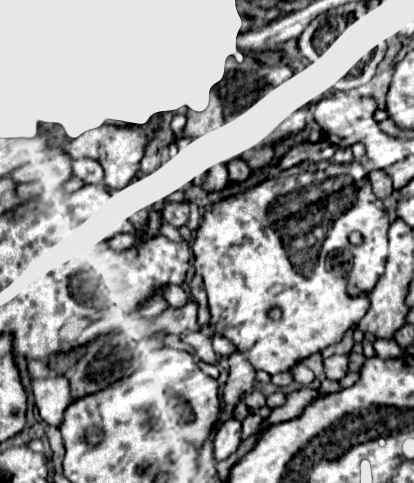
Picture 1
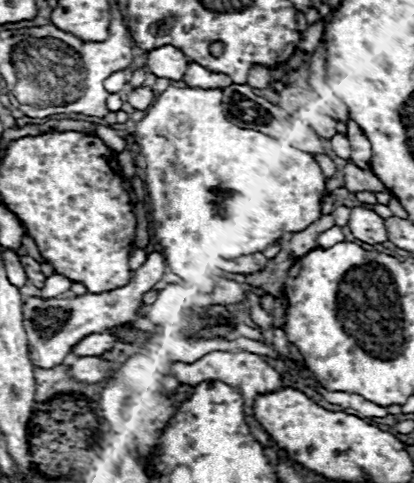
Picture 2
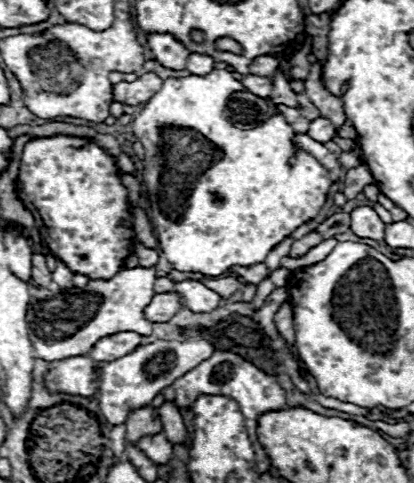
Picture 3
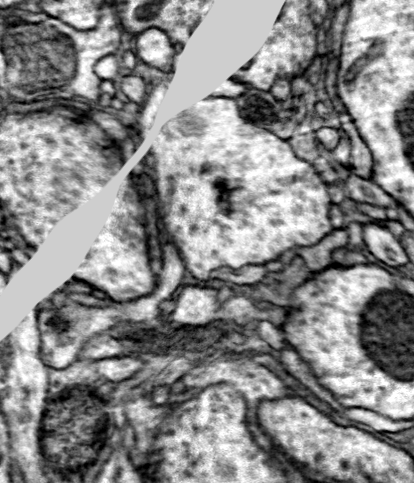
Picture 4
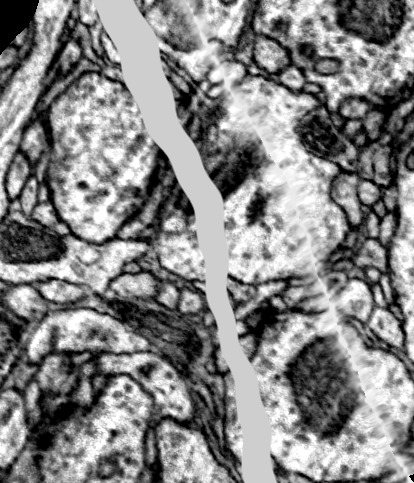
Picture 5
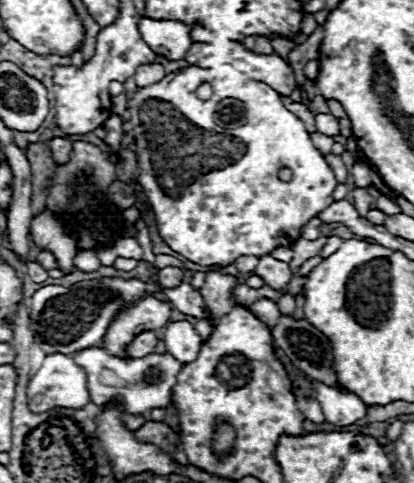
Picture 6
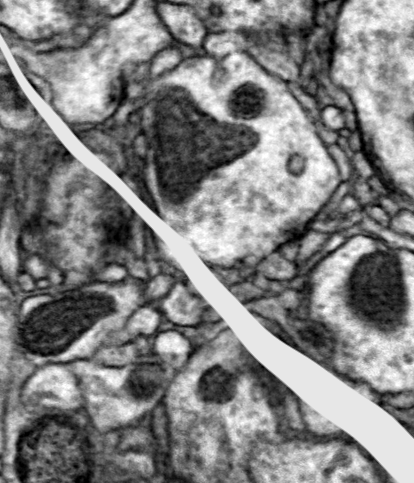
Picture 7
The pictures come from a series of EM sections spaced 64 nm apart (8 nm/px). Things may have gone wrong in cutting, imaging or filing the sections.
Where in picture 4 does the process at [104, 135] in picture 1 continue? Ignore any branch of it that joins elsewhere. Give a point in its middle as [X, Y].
[196, 306]

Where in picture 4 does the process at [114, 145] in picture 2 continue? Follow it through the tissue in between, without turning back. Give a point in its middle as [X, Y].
[113, 128]

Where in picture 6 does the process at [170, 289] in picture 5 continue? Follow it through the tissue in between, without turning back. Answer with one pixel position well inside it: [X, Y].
[190, 302]

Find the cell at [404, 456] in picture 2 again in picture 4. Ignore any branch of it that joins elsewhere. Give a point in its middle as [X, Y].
[349, 456]

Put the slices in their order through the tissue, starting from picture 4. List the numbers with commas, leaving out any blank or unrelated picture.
4, 2, 5, 3, 7, 6, 1

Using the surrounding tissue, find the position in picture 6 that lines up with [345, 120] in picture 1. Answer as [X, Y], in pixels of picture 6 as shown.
[83, 106]

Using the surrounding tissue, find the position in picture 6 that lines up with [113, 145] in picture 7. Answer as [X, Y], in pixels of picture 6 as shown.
[108, 149]

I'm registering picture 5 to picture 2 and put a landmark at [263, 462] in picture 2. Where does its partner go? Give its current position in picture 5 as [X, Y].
[140, 470]

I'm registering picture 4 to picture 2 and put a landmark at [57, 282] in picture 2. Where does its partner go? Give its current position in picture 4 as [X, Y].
[77, 287]

